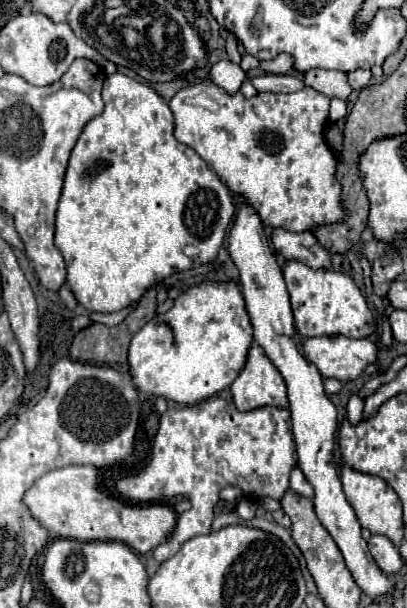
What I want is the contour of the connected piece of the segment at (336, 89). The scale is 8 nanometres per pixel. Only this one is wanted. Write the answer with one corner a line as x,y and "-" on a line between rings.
311,69
305,73
305,85
321,91
329,99
347,99
351,95
351,87
347,83
347,75
341,71
325,71
325,69

